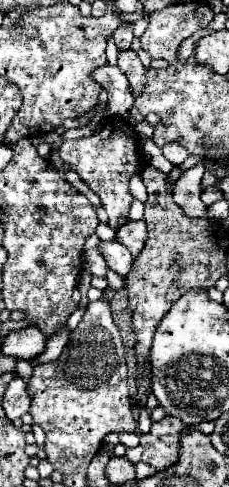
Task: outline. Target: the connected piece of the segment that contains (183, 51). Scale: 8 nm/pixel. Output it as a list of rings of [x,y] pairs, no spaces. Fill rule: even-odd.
[[[200,29],[200,31],[196,31],[194,35],[190,35],[188,39],[184,39],[182,43],[180,43],[180,47],[178,47],[178,51],[176,51],[176,55],[178,55],[178,59],[188,59],[188,57],[192,57],[192,45],[200,39],[200,37],[204,37],[206,33],[212,33],[212,31],[208,31],[208,29]]]

